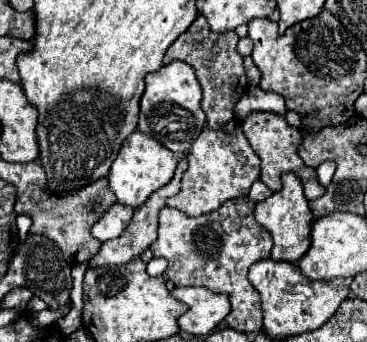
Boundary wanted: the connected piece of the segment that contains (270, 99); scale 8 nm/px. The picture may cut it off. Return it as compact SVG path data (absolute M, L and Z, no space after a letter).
M253 87L235 105L235 117L237 117L237 121L245 119L253 111L271 111L271 113L283 115L285 113L283 105L285 105L285 101L283 101L281 95L275 95L275 93L269 93L269 91L261 91L259 87Z

